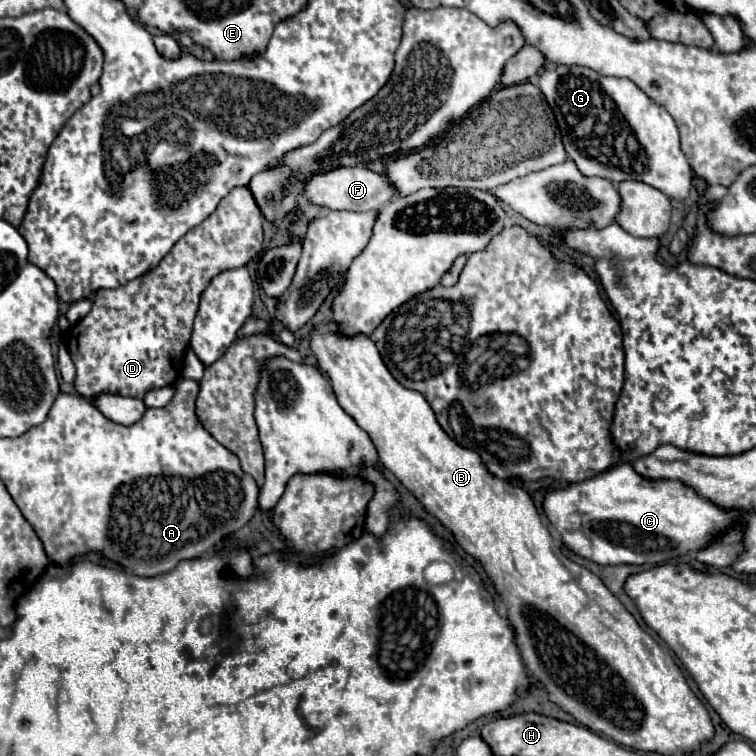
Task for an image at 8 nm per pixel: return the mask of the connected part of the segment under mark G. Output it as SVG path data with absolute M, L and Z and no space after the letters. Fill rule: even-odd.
M556 65L546 69L538 87L554 111L568 157L584 177L602 177L612 183L642 181L676 201L684 201L690 195L690 163L680 149L680 135L674 119L666 109L646 97L646 93L642 93L642 89L638 89L630 79L604 77L580 65Z

